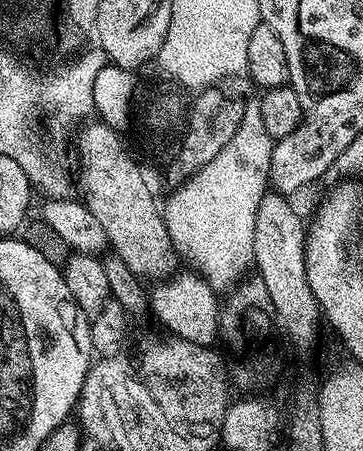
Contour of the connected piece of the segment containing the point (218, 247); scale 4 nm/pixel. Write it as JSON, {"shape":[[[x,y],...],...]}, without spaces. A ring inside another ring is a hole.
{"shape":[[[247,103],[242,110],[240,126],[236,134],[232,134],[232,142],[228,142],[208,166],[177,185],[166,204],[164,200],[166,229],[170,231],[175,253],[183,252],[215,290],[226,290],[237,284],[243,279],[245,268],[251,267],[256,210],[268,192],[274,145],[268,130],[264,130],[264,118],[260,118],[257,103]]]}

